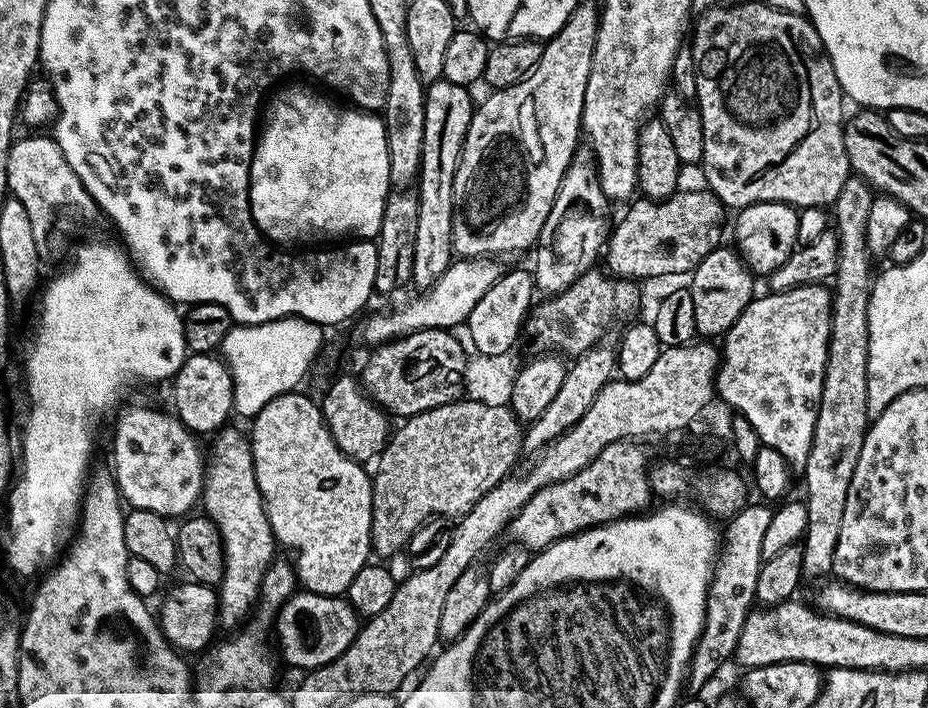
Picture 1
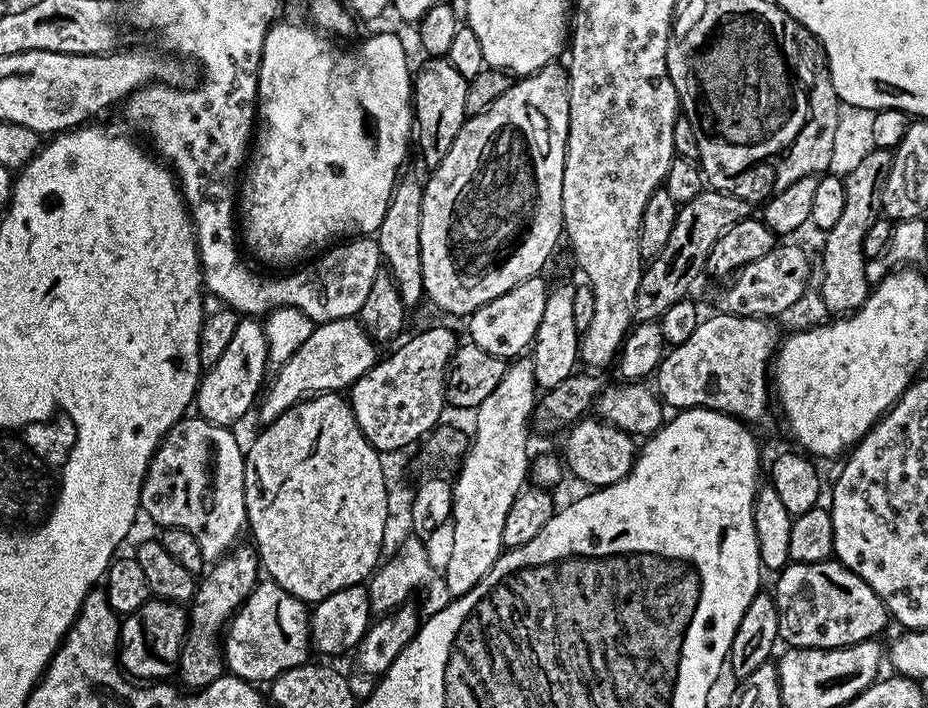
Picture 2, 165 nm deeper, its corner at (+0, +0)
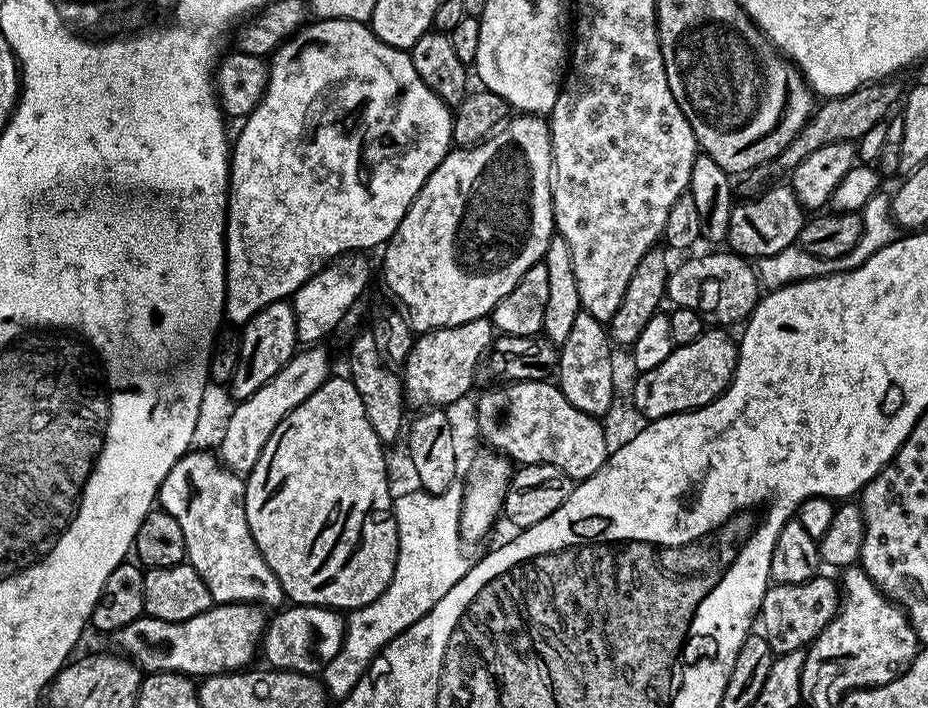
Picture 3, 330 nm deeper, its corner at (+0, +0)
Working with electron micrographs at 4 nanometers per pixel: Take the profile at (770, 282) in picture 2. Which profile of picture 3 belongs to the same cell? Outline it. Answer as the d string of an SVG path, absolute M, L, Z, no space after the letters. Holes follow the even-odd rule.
M708 250L705 256L692 256L673 267L668 274L667 299L678 308L694 310L708 326L739 325L747 321L762 295L757 269L745 257L731 250Z

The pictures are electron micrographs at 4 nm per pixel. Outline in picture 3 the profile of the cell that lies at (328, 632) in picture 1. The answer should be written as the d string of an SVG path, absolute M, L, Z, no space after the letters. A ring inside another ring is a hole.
M213 603L202 614L194 614L194 618L186 618L186 622L162 622L162 618L142 615L130 626L122 626L122 630L107 633L107 647L121 656L127 656L137 668L145 673L180 672L183 676L203 678L216 676L219 672L239 672L247 669L252 659L257 659L266 627L266 612L259 604L217 604Z

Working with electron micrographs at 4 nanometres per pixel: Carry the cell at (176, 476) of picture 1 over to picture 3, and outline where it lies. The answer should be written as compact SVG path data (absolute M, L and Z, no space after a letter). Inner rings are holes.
M189 450L166 474L160 487L159 507L170 518L182 526L182 535L186 538L186 560L206 582L206 590L210 590L213 601L217 604L259 604L268 610L276 610L285 603L286 597L278 578L266 566L266 558L258 550L254 538L250 534L250 526L246 522L246 506L244 505L245 477L232 472L220 462L219 455L208 452Z

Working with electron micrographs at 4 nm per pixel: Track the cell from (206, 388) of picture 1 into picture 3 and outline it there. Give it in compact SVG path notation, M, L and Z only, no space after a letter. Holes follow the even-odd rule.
M279 300L270 306L266 306L254 318L250 318L243 325L240 337L240 357L238 358L238 370L234 370L230 391L233 401L239 402L250 398L254 390L266 386L286 362L295 356L298 351L296 338L296 323L294 322L294 310L288 300Z

